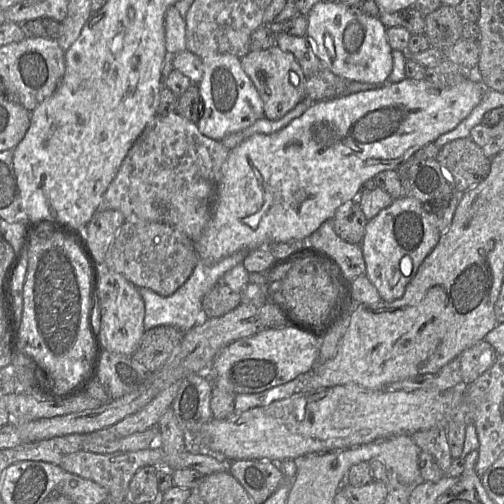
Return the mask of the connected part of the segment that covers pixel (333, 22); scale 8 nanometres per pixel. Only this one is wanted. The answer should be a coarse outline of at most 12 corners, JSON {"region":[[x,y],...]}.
{"region":[[343,3],[307,15],[335,75],[385,84],[392,48],[378,17]]}

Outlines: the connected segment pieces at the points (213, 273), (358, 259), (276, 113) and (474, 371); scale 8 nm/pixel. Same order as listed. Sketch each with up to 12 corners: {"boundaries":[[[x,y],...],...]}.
{"boundaries":[[[239,251],[213,265],[198,261],[176,292],[140,287],[145,331],[169,325],[188,332],[204,316],[204,296],[241,264]],[[332,221],[309,236],[309,246],[340,267],[347,283],[365,275],[361,246],[341,239]],[[250,51],[241,65],[279,120],[306,97],[290,52]],[[481,341],[459,356],[464,385],[497,360],[493,346]]]}

